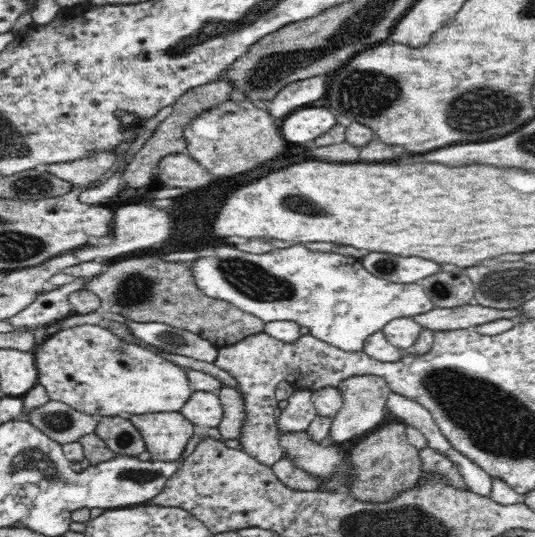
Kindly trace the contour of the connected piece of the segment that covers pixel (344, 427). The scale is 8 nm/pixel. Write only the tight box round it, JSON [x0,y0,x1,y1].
[330,375,391,443]

